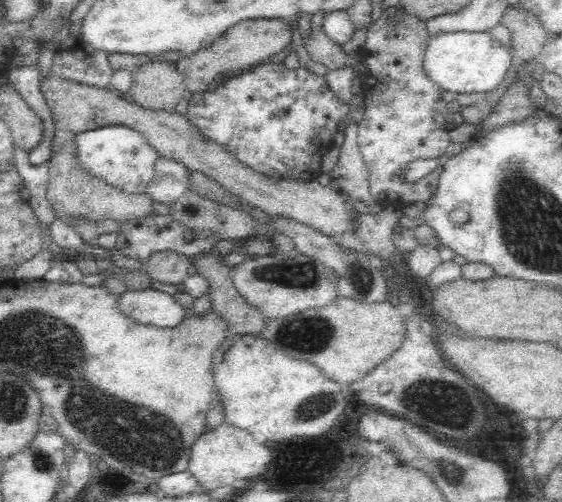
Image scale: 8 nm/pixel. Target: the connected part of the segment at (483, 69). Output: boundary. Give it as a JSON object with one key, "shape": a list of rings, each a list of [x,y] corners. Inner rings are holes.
{"shape":[[[437,30],[425,42],[422,69],[437,87],[453,93],[486,93],[494,90],[504,79],[512,59],[488,32],[467,30]]]}

